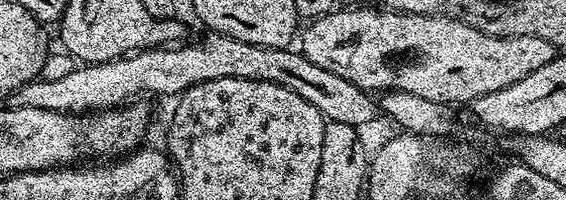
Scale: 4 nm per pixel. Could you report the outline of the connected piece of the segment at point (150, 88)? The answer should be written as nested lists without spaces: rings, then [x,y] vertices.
[[[206,31],[203,34],[203,38],[197,42],[191,44],[181,44],[172,47],[157,47],[155,49],[140,50],[136,54],[125,55],[122,58],[117,58],[115,61],[90,63],[82,65],[81,67],[74,68],[70,71],[62,73],[60,76],[53,80],[47,80],[47,78],[40,78],[35,81],[28,82],[25,85],[23,91],[23,99],[18,101],[18,105],[21,108],[47,108],[48,111],[63,111],[65,113],[88,113],[96,112],[99,110],[116,109],[122,105],[126,105],[128,102],[134,101],[139,97],[145,96],[141,94],[173,94],[177,96],[185,93],[190,87],[196,83],[203,83],[207,80],[213,79],[245,79],[245,80],[259,80],[263,83],[279,84],[279,88],[291,88],[291,92],[295,92],[295,96],[303,96],[303,100],[307,100],[307,104],[311,104],[316,110],[318,110],[328,121],[338,122],[339,124],[351,124],[358,128],[364,128],[368,122],[373,122],[376,118],[379,118],[379,106],[375,101],[374,95],[367,90],[360,90],[355,88],[355,84],[351,84],[351,80],[343,80],[343,76],[335,76],[335,72],[326,72],[324,68],[319,68],[319,64],[311,64],[311,60],[307,60],[305,55],[298,52],[293,48],[267,48],[266,46],[247,44],[246,41],[237,41],[233,37],[225,37],[222,34],[215,33],[213,31]]]

